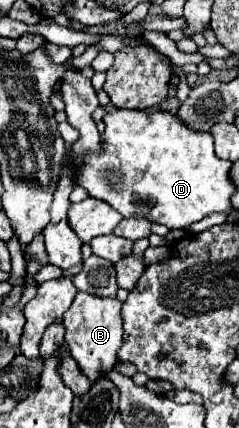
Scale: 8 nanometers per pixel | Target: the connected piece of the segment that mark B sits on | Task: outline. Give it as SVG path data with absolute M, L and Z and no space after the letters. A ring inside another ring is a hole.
M77 293L73 305L63 315L65 325L65 345L71 357L77 361L81 373L91 381L101 379L117 363L117 351L123 337L123 319L121 319L121 301L103 299L87 293Z

